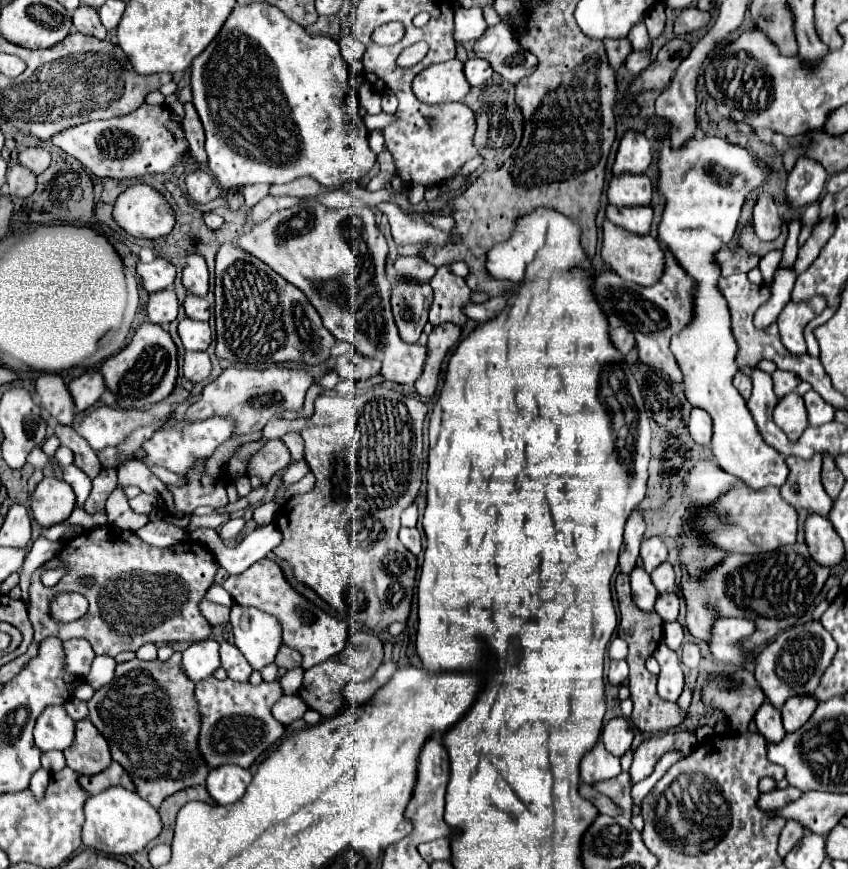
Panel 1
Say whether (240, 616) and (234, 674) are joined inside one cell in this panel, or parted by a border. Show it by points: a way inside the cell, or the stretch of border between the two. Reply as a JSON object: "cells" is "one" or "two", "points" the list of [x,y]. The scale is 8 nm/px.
{"cells":"two","points":[[231,639],[232,643],[241,651],[241,654],[247,659],[247,662],[253,667],[254,671]]}

